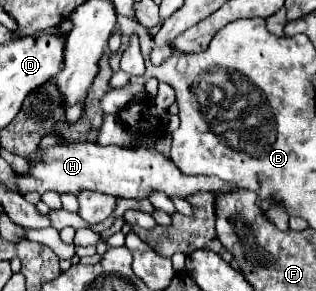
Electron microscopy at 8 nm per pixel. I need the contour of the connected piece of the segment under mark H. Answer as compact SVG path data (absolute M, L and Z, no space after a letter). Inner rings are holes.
M59 144L45 152L37 150L29 156L33 160L33 168L29 176L21 176L17 180L19 192L27 194L31 190L43 194L47 190L55 190L59 194L75 194L79 190L93 190L93 188L105 188L99 190L103 194L121 196L121 198L149 198L153 192L165 192L169 198L189 198L197 192L213 192L213 194L227 194L235 190L229 182L223 182L219 178L209 176L189 176L183 174L171 158L165 154L159 154L155 150L143 150L143 148L121 148L121 146L99 146L99 144Z

